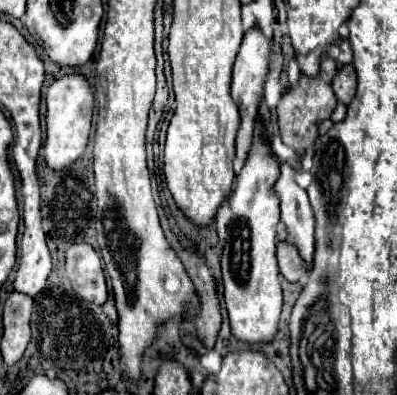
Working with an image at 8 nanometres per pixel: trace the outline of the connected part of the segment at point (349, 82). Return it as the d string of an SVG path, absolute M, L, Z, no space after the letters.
M345 64L345 66L339 68L331 86L333 86L333 92L335 92L337 100L343 102L343 104L349 104L355 96L355 84L357 84L357 76L355 76L353 66Z

